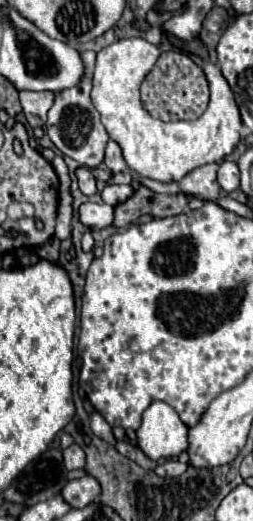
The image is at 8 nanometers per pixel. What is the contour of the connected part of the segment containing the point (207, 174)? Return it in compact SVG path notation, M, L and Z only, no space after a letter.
M210 163L210 165L202 165L202 167L194 169L190 175L186 175L186 179L172 181L172 183L158 183L158 181L152 181L146 177L138 177L136 181L154 193L172 195L184 193L188 197L218 203L220 185L216 181L216 171L218 171L218 165Z

